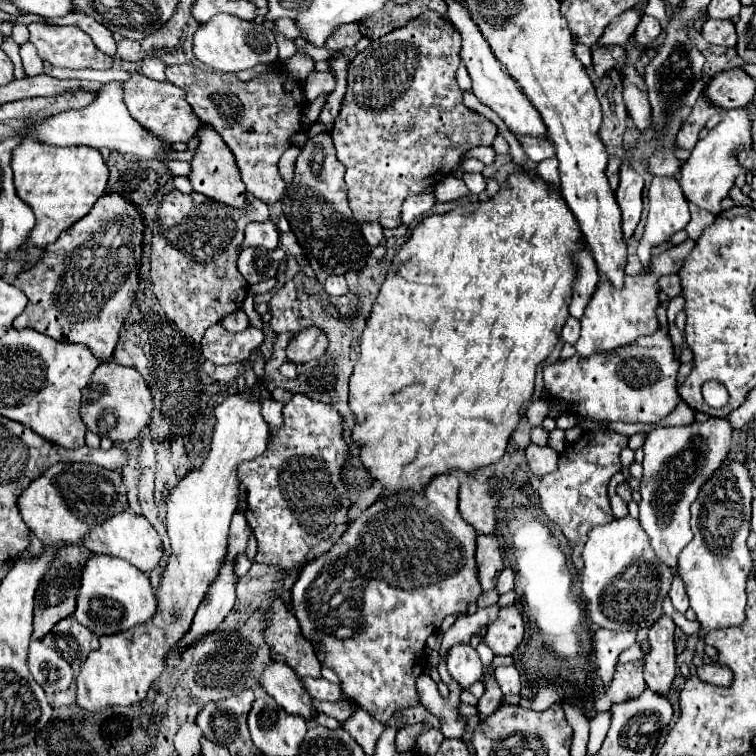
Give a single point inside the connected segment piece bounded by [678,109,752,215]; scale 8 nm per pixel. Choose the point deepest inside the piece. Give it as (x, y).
(706, 178)

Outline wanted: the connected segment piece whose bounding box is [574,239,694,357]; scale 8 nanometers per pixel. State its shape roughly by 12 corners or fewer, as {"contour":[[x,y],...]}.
{"contour":[[688,239],[622,291],[602,283],[582,317],[580,357],[658,331],[660,277],[678,273]]}

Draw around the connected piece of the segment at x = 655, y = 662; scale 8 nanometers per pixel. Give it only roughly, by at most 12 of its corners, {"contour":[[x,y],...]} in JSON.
{"contour":[[662,615],[648,633],[648,689],[668,695],[678,673],[674,621]]}

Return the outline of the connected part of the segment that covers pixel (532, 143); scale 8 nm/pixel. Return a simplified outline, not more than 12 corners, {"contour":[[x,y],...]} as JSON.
{"contour":[[518,137],[526,157],[540,163],[556,155],[548,137]]}

